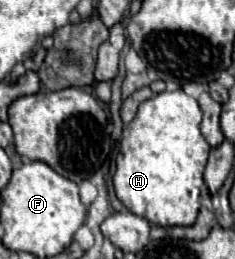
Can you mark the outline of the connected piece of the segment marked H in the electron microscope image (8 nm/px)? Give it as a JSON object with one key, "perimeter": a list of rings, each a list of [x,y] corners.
{"perimeter":[[[182,90],[160,92],[150,100],[142,102],[136,118],[124,126],[120,152],[116,158],[116,174],[114,174],[114,190],[118,200],[136,216],[146,218],[152,226],[190,226],[194,224],[200,208],[202,196],[206,194],[204,184],[204,166],[208,160],[210,146],[200,132],[202,112],[198,102],[184,94]]]}

